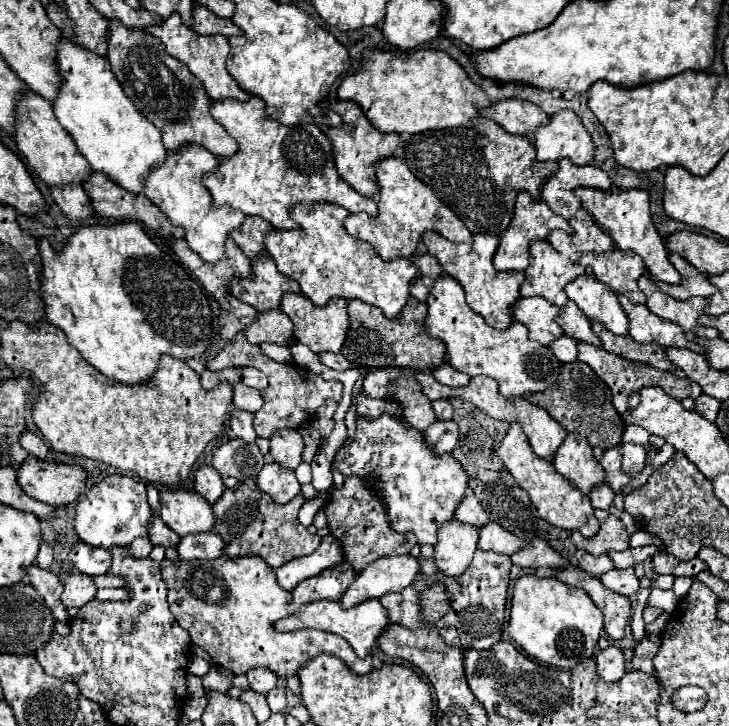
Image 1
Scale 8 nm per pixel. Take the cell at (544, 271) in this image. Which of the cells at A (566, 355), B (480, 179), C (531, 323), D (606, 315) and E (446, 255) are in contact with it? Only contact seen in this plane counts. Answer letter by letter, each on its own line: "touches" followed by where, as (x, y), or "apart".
A: apart
B: apart
C: touches (542, 297)
D: touches (571, 281)
E: touches (519, 285)

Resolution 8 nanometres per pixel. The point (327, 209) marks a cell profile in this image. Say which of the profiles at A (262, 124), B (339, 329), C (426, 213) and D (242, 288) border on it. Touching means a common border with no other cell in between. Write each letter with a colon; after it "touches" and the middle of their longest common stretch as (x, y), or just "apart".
A: touches (308, 202)
B: touches (324, 303)
C: touches (370, 243)
D: touches (281, 271)

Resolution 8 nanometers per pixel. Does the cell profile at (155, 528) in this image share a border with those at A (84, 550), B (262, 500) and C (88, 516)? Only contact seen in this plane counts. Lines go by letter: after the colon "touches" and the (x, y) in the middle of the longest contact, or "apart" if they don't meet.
A: apart
B: apart
C: touches (148, 525)

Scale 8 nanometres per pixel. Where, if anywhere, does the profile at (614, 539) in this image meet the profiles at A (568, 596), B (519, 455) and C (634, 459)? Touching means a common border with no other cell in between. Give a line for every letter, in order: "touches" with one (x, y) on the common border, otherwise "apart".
A: apart
B: touches (592, 535)
C: apart

